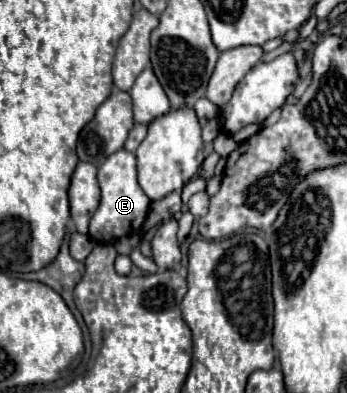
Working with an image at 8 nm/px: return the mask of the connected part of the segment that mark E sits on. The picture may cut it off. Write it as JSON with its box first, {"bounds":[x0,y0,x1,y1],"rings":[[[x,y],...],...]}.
{"bounds":[90,149,150,243],"rings":[[[120,149],[112,153],[100,167],[98,167],[98,185],[100,185],[100,205],[90,219],[90,237],[98,243],[114,243],[116,239],[136,233],[150,209],[150,199],[140,189],[136,179],[136,155]]]}

